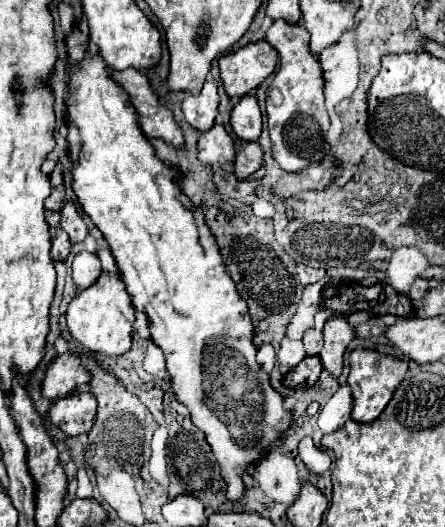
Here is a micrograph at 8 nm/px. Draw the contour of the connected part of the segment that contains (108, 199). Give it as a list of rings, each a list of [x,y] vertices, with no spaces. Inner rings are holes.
[[[86,50],[86,56],[76,68],[68,66],[68,92],[66,154],[72,160],[72,190],[78,196],[82,210],[106,238],[118,264],[120,278],[132,296],[134,308],[148,316],[150,338],[164,352],[172,390],[190,410],[192,424],[206,434],[226,482],[226,498],[236,502],[242,498],[246,488],[242,476],[286,434],[292,418],[292,414],[282,406],[282,394],[270,386],[268,374],[264,372],[262,376],[262,368],[256,362],[256,346],[252,342],[254,326],[248,304],[240,298],[230,274],[226,272],[216,240],[210,244],[206,256],[192,208],[184,204],[186,194],[176,182],[176,172],[156,156],[154,146],[140,128],[138,114],[128,92],[112,80],[112,74],[100,54],[90,54]]]

